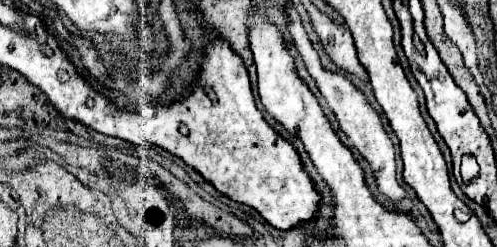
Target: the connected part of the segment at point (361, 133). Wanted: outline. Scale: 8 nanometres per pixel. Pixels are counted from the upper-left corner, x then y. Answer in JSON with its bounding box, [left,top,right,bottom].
[289,16,405,202]

